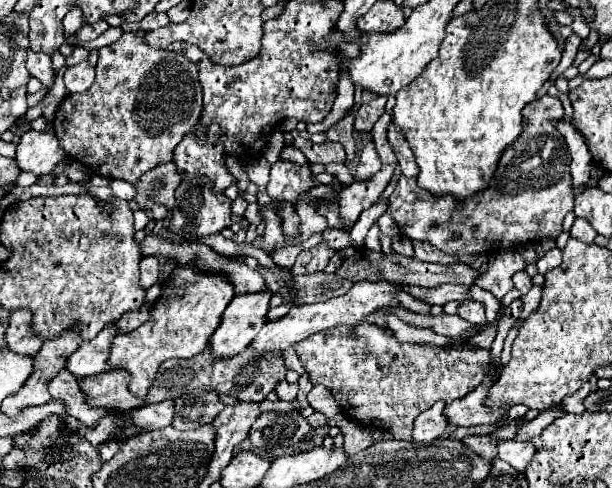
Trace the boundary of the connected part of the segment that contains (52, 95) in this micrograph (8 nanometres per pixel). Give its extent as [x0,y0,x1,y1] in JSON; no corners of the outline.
[40,66,67,103]

